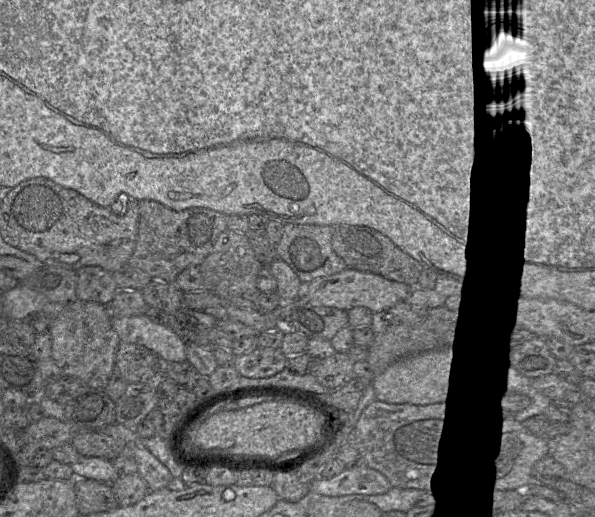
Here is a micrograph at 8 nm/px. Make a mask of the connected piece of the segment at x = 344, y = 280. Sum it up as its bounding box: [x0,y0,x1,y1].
[302,268,415,313]

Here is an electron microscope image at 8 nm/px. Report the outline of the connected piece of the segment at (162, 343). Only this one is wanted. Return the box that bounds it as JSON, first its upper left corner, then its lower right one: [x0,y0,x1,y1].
[112,314,187,363]

